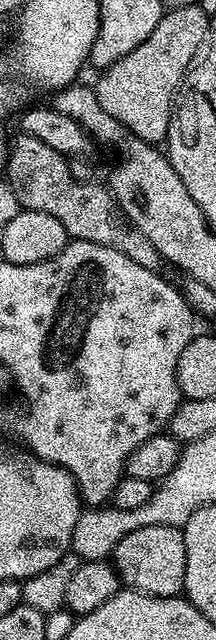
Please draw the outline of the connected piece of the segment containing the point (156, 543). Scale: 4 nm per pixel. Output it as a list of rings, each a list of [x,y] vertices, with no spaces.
[[[151,525],[130,531],[126,539],[117,543],[114,550],[114,564],[120,580],[135,592],[148,593],[151,597],[175,597],[183,590],[186,579],[186,543],[183,532],[175,525]]]

